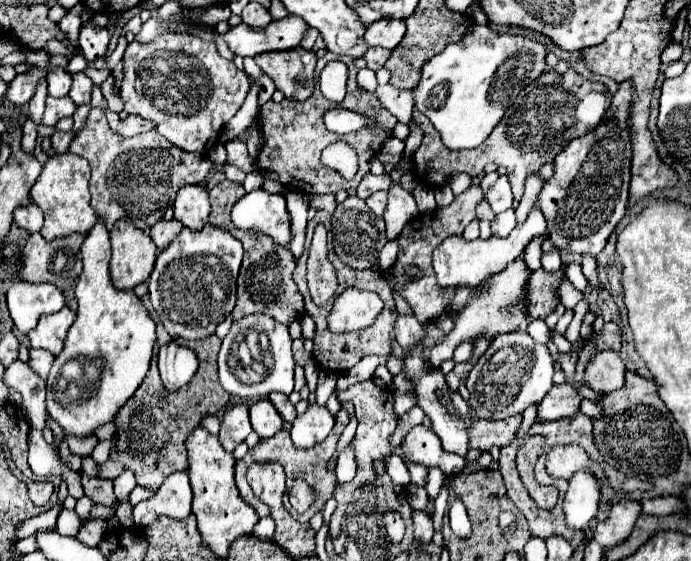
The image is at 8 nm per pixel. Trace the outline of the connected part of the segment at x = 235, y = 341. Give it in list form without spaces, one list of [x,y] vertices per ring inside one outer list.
[[[245,316],[233,322],[229,334],[223,338],[219,350],[219,380],[221,386],[243,400],[261,400],[269,392],[293,392],[293,368],[291,336],[285,324],[279,324],[271,316]]]

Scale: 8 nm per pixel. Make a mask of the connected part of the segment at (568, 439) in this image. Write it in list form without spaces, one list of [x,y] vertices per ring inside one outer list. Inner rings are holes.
[[[577,412],[573,418],[561,418],[553,422],[537,422],[531,428],[531,434],[547,436],[547,444],[579,444],[585,448],[591,460],[601,464],[601,456],[591,440],[591,418]]]

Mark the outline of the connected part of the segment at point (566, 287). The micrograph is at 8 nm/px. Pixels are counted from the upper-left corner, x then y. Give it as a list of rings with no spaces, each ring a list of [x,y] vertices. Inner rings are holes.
[[[565,278],[565,280],[561,282],[561,286],[559,286],[559,300],[561,300],[561,304],[563,304],[565,308],[575,308],[577,302],[581,300],[581,292]]]

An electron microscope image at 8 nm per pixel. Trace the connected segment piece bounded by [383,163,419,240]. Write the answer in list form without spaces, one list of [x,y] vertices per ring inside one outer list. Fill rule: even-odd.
[[[405,163],[403,170],[391,172],[391,188],[387,190],[387,208],[383,214],[389,240],[399,236],[399,232],[405,228],[405,224],[409,224],[415,216],[419,216],[415,198],[411,196],[411,192],[407,192],[399,186],[399,178],[403,172],[407,172],[407,168],[409,168],[409,164]]]

